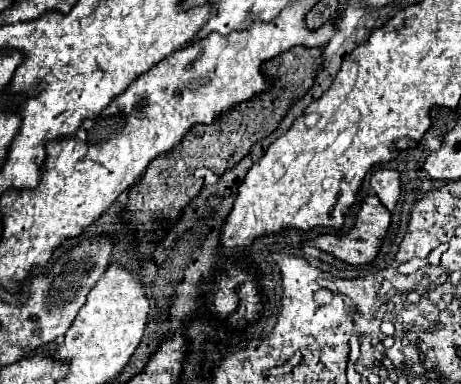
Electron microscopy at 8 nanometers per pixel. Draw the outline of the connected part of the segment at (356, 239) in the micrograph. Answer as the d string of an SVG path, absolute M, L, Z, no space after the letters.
M367 195L363 205L361 205L361 211L357 213L357 221L355 221L355 229L351 229L351 233L343 235L343 237L337 237L337 235L319 235L317 239L309 241L309 245L337 257L339 261L343 263L349 263L349 265L369 265L377 253L379 253L379 247L389 231L389 225L391 225L391 213L385 209L385 205L377 199L377 195Z

